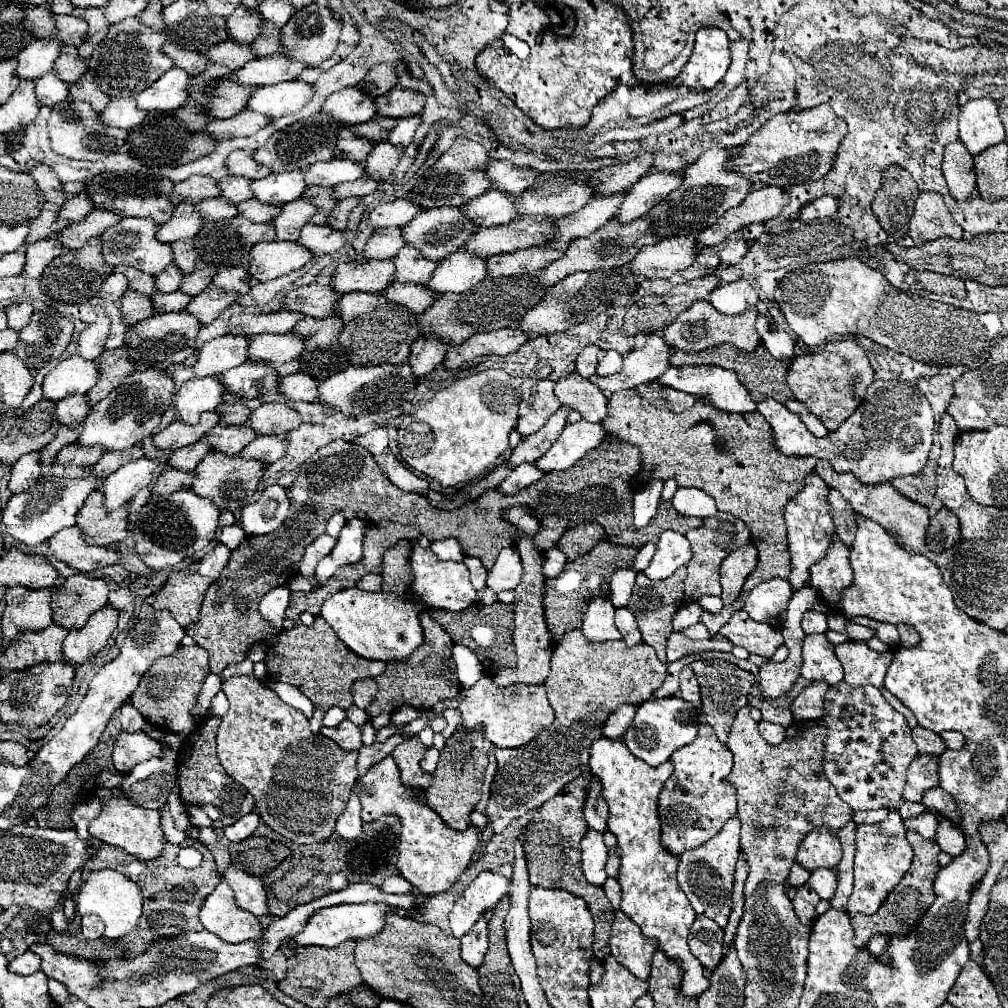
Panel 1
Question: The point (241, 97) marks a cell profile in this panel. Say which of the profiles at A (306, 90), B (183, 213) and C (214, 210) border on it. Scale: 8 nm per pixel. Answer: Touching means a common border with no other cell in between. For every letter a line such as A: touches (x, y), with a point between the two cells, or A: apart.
A: touches (249, 98)
B: apart
C: apart

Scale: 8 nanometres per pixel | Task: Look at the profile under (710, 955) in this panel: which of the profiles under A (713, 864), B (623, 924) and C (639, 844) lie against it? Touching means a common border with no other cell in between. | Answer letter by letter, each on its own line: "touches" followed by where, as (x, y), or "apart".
A: touches (712, 920)
B: apart
C: touches (690, 949)

